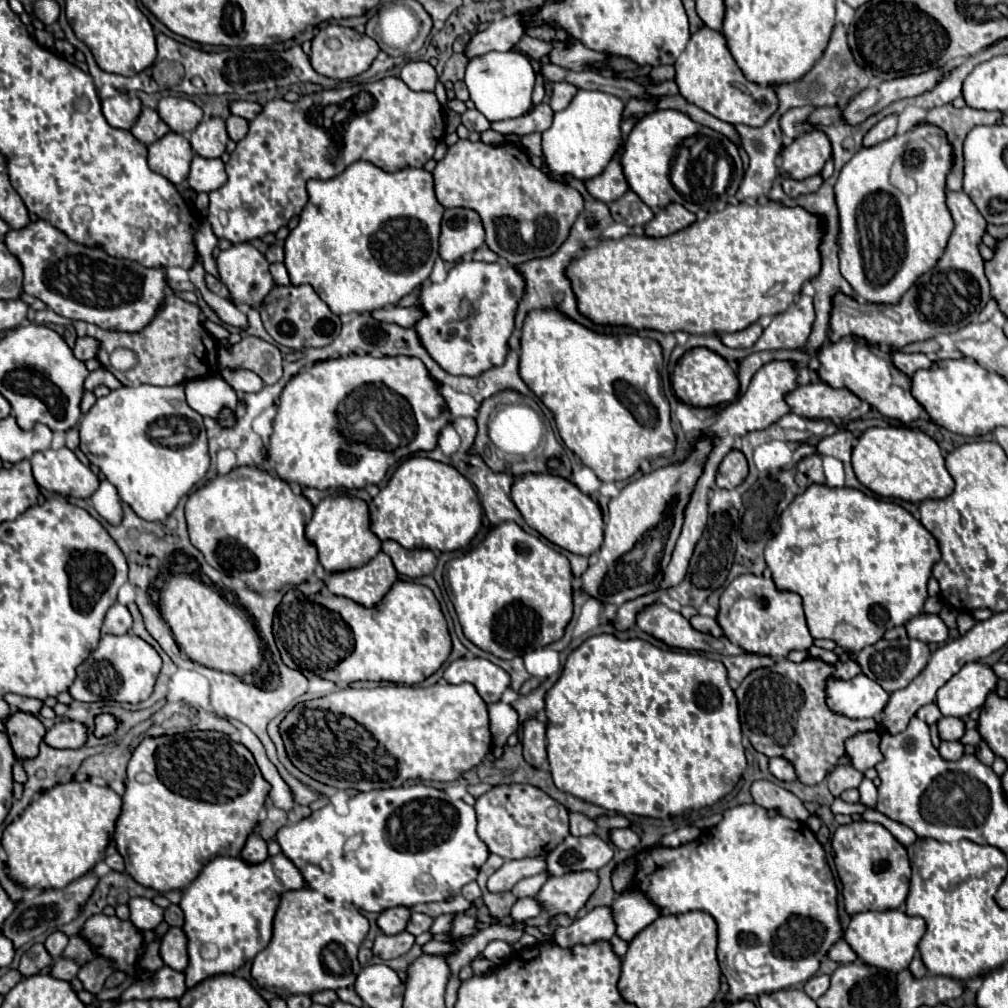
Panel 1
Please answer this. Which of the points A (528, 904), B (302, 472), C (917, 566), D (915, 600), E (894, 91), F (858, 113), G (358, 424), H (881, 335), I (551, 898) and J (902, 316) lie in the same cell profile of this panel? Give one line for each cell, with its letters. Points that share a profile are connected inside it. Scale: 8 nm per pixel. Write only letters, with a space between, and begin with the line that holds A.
A
B G
C D
E F
H J
I

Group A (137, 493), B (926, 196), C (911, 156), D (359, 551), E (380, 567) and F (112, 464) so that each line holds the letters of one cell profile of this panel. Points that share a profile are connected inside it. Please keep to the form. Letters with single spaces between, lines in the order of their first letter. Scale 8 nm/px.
A F
B C
D
E

